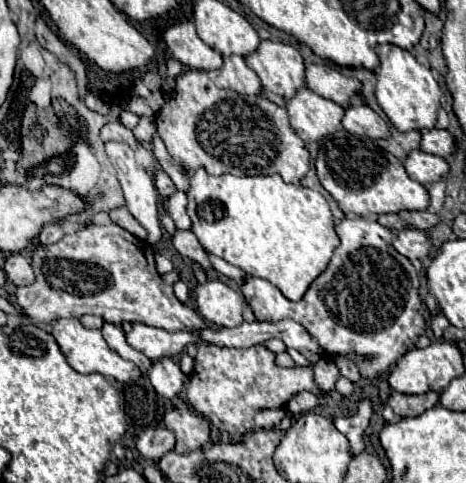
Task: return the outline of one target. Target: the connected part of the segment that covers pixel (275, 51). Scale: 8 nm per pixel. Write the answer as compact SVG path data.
M262 40L258 50L246 56L246 64L258 74L266 90L272 90L284 98L294 96L306 86L302 56L290 44Z

